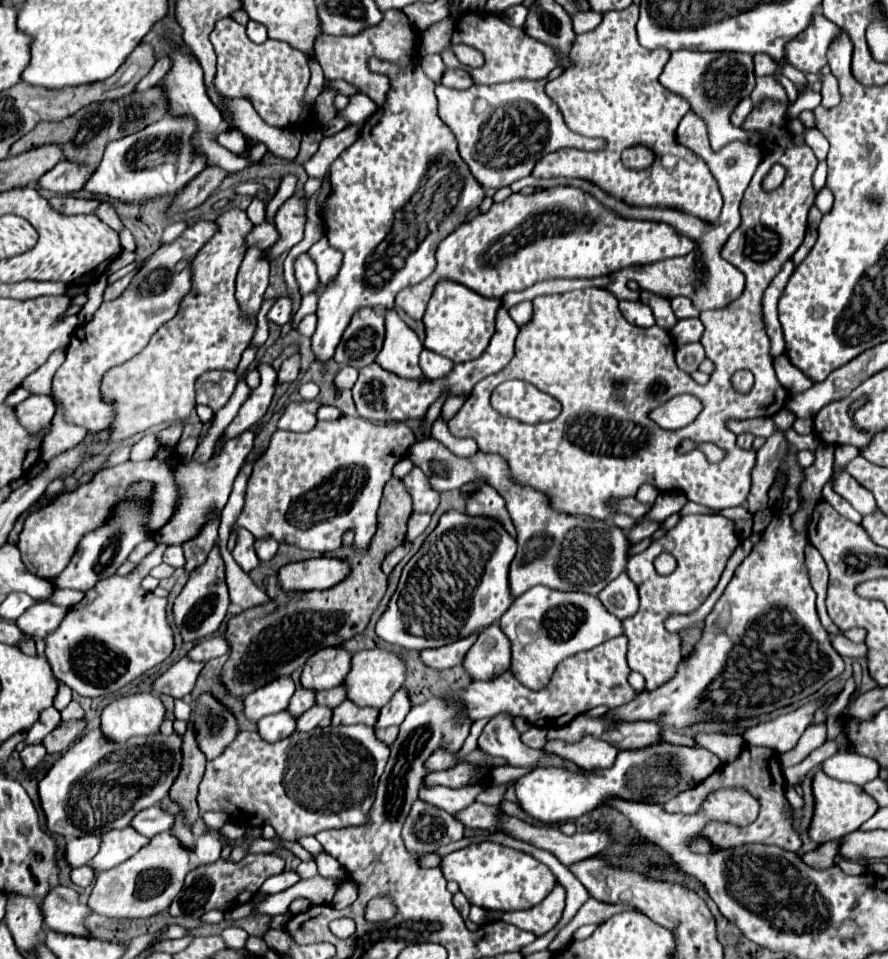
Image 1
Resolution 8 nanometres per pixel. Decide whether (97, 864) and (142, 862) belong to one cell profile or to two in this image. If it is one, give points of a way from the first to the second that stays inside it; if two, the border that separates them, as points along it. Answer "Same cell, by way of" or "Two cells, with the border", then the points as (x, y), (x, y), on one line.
Two cells, with the border (96, 874), (111, 870), (128, 860), (128, 858), (134, 857), (138, 850), (141, 850), (148, 844), (149, 839)

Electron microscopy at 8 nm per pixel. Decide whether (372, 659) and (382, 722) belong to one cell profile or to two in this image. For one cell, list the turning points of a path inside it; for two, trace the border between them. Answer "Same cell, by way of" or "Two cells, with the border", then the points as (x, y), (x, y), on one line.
Two cells, with the border (379, 711), (384, 706), (386, 706), (386, 704), (390, 702), (390, 700), (392, 699), (392, 696), (394, 696), (394, 694), (399, 689), (401, 689)

